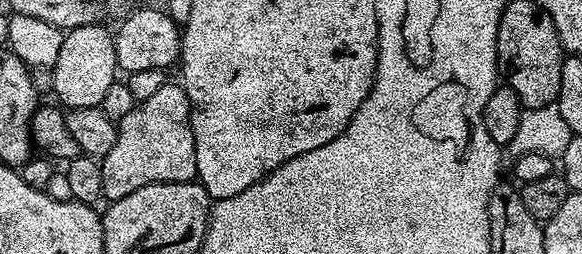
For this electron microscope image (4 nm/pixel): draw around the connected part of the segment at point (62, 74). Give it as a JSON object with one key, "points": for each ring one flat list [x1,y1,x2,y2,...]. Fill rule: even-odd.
{"points":[[101,24,75,28,65,34,63,48,59,48,59,60,52,66,53,88,56,101,70,110,100,107,107,88,118,77,119,71,115,60,113,34,105,31]]}

